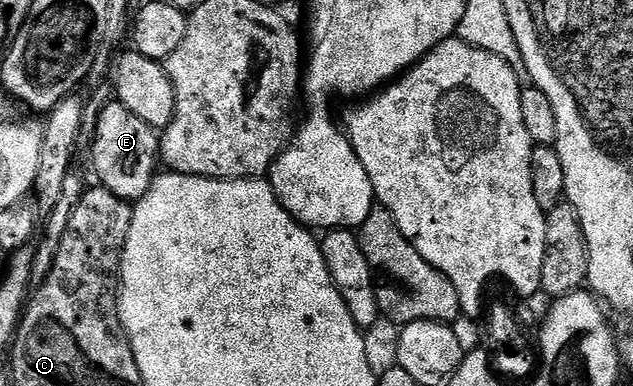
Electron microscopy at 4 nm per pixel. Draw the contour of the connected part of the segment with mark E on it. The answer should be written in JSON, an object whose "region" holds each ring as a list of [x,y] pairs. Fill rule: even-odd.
{"region":[[[114,99],[104,107],[104,111],[100,111],[100,119],[96,123],[92,141],[97,184],[112,191],[112,195],[120,199],[137,203],[150,190],[150,184],[153,183],[160,165],[159,134],[152,127],[148,127],[144,119],[136,119],[136,115],[128,111],[128,107]]]}

